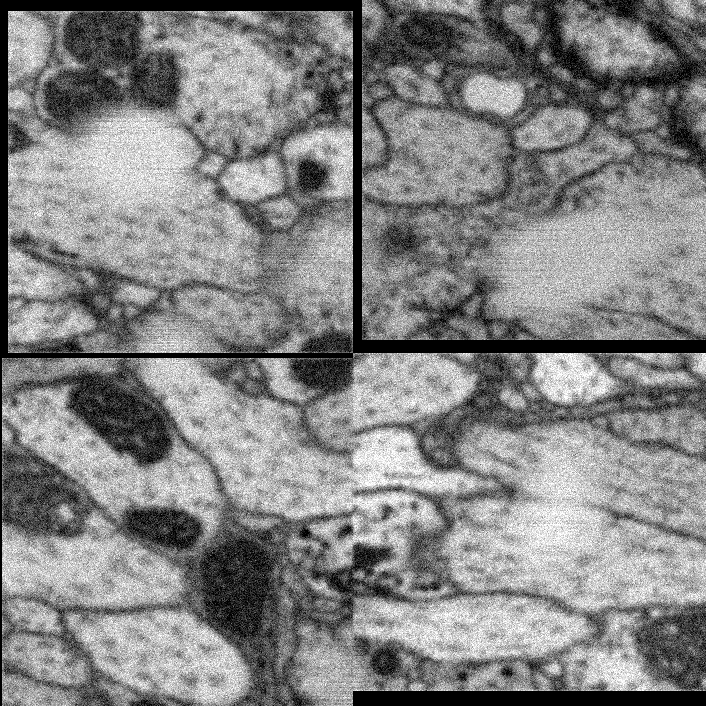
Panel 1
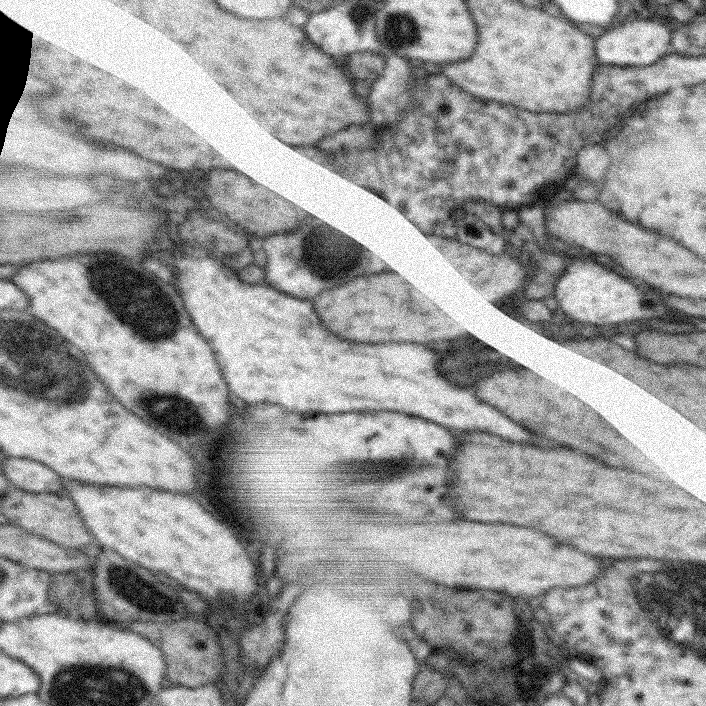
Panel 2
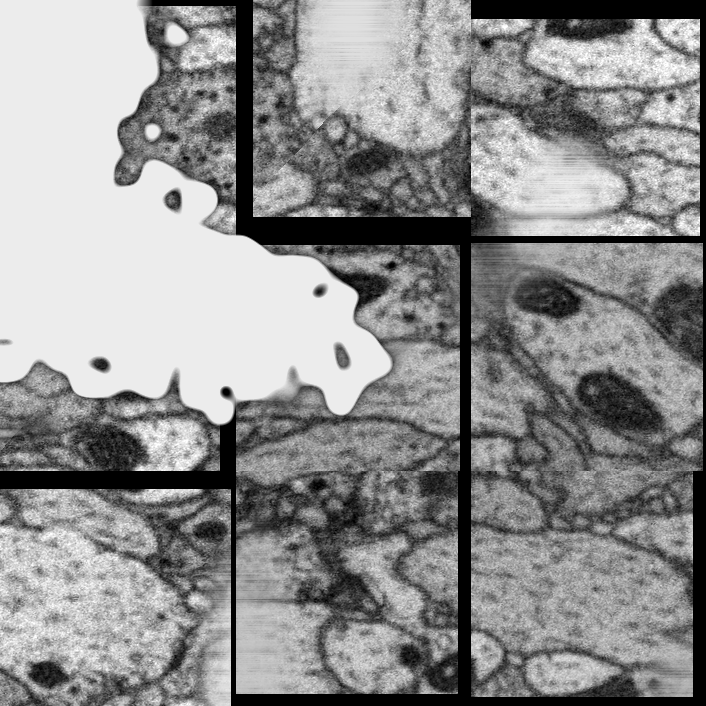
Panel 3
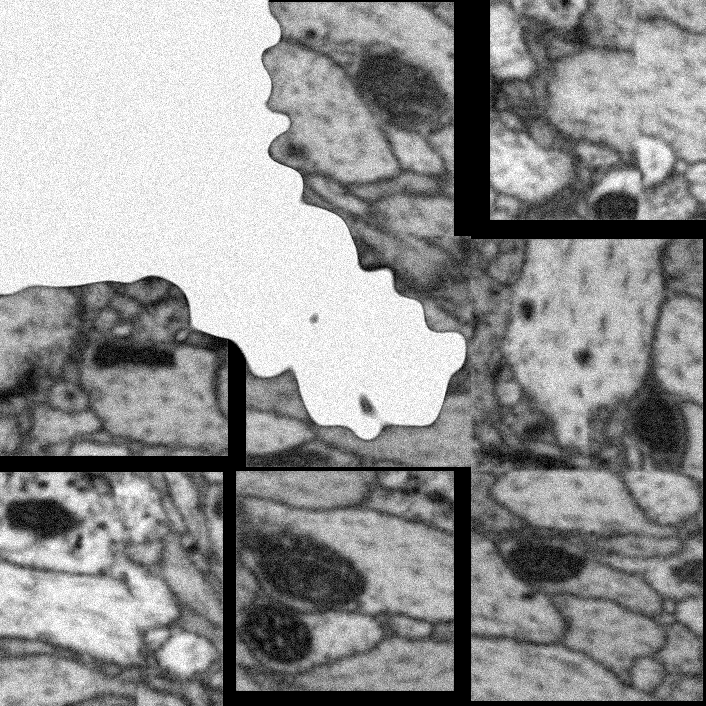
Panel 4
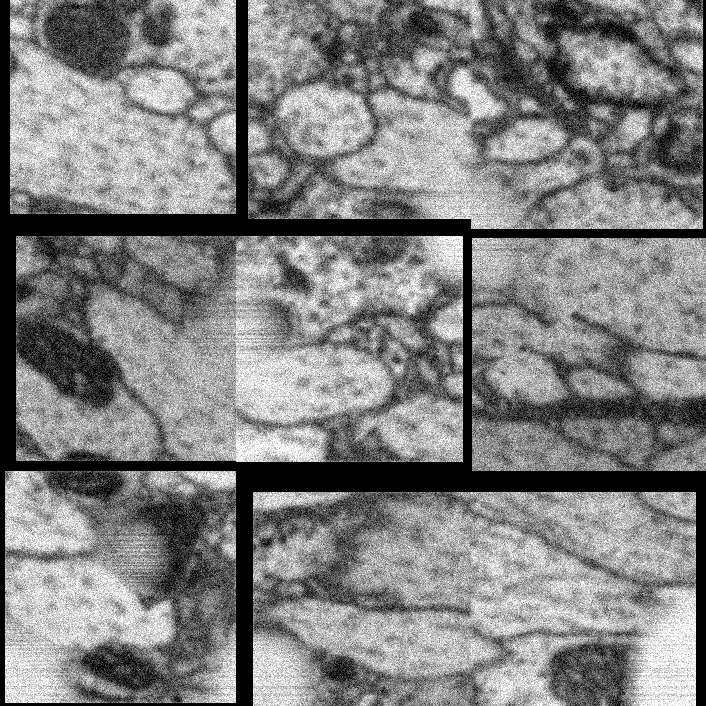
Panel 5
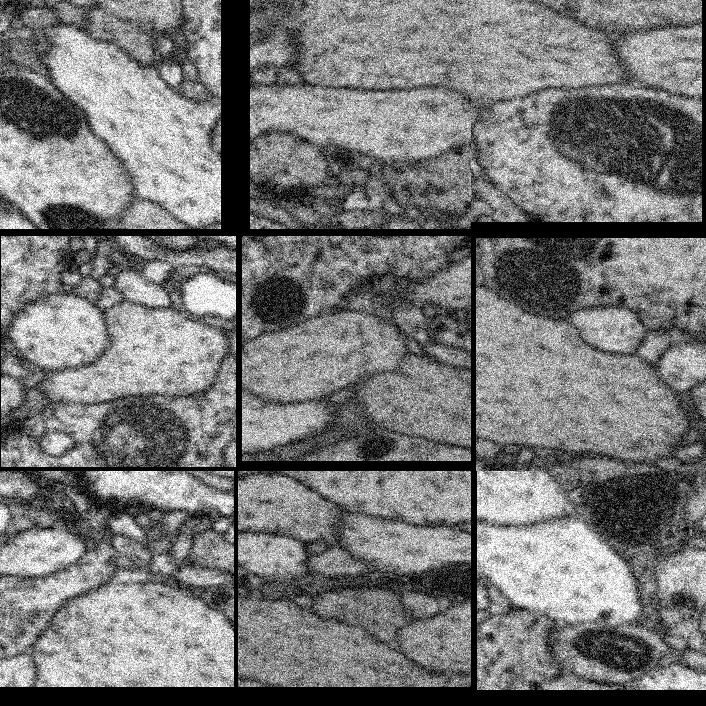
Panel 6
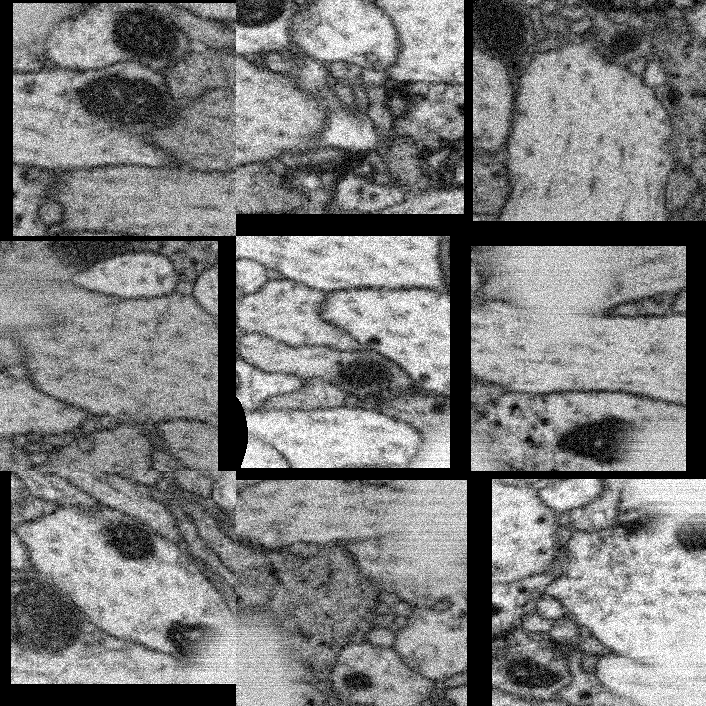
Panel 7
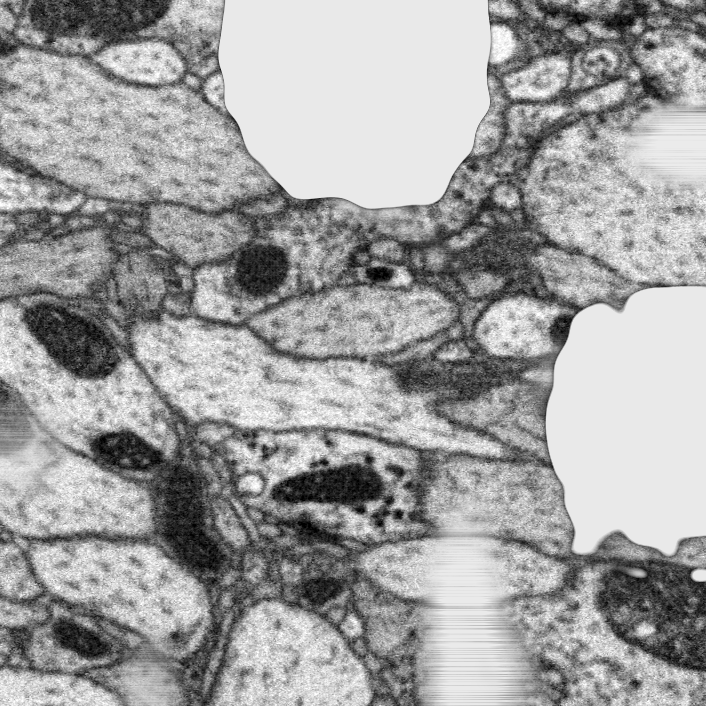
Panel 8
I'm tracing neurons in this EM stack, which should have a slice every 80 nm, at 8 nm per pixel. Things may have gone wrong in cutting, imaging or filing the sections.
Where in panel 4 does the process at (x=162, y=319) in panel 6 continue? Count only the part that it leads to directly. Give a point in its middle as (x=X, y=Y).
(x=161, y=392)

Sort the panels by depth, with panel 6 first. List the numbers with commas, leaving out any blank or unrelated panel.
6, 5, 1, 2, 8, 3, 7, 4

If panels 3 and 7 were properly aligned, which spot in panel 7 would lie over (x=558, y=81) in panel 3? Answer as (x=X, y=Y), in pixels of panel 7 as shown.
(x=377, y=415)

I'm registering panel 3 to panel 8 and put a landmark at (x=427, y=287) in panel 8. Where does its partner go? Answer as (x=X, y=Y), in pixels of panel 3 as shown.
(x=268, y=475)

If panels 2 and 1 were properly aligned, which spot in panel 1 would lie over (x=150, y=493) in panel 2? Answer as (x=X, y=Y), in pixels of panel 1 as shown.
(x=163, y=621)

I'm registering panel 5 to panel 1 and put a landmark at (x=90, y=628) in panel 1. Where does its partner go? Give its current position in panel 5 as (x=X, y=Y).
(x=17, y=580)

